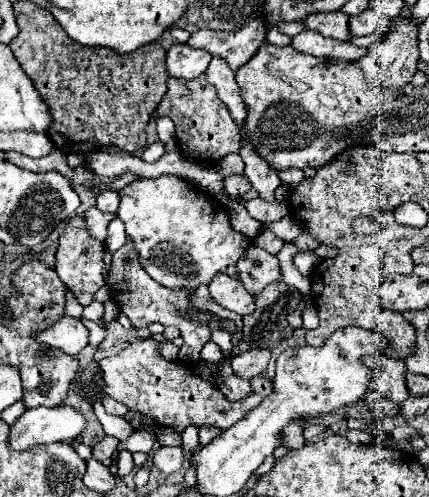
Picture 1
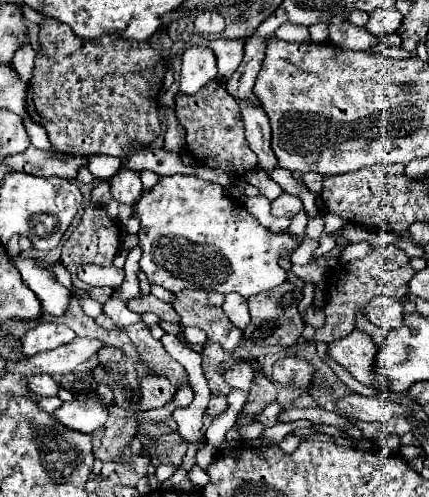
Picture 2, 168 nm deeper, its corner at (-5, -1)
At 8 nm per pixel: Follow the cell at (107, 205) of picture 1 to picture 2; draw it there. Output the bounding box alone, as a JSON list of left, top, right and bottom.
[111,170,143,204]

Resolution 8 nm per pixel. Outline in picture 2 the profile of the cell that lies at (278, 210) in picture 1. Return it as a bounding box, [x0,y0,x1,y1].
[271,194,303,216]

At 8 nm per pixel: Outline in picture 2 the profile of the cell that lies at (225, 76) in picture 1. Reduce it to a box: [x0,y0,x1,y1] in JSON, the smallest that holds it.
[239,102,277,172]

